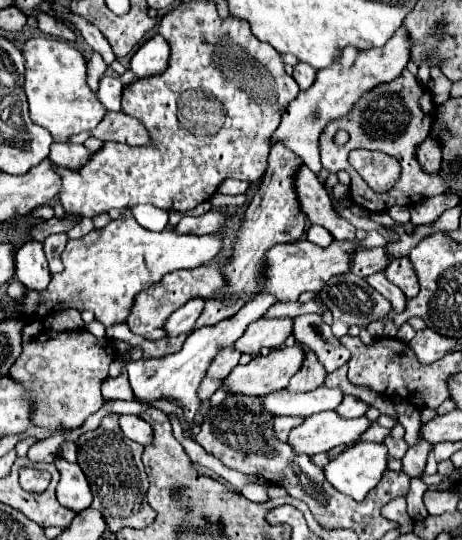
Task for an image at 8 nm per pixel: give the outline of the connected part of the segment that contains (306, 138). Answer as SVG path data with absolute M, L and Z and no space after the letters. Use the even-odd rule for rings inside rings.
M401 26L383 48L369 48L369 50L359 50L355 46L345 46L341 54L333 60L329 68L317 70L317 78L311 88L299 92L299 96L289 104L289 108L283 114L283 120L279 128L275 130L271 142L285 142L293 152L297 152L299 158L307 164L309 170L315 174L321 172L321 160L319 160L319 136L321 130L325 128L327 122L333 118L341 118L349 114L353 108L353 102L365 94L365 90L371 90L373 86L381 82L391 82L395 80L407 66L409 62L409 52L411 52L411 40L407 30ZM315 112L319 116L315 116Z

